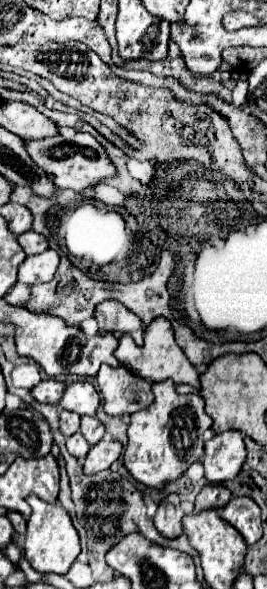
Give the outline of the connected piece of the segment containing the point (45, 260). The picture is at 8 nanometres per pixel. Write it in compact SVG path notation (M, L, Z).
M45 250L37 256L29 256L21 262L17 282L29 284L29 286L49 282L53 278L57 266L59 266L59 254L55 250Z

